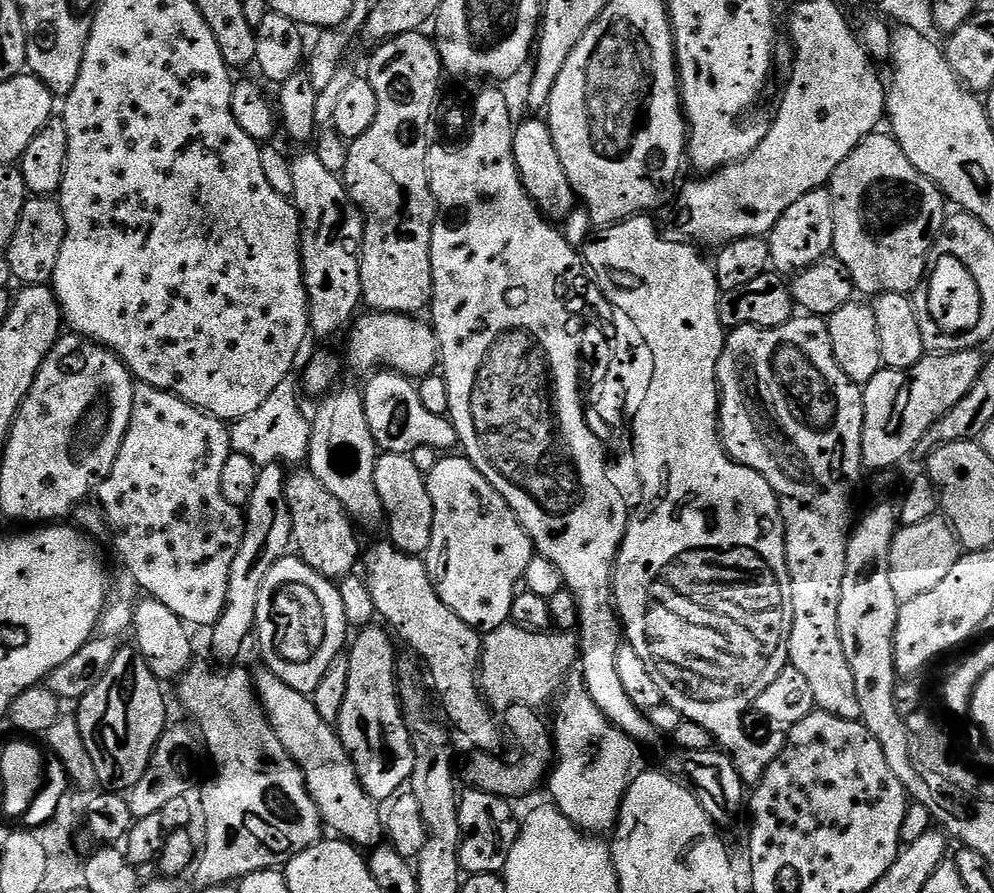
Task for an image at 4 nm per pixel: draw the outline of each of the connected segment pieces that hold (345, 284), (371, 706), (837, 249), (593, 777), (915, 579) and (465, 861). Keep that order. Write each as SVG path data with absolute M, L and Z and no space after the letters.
M300 150L296 157L291 157L290 163L294 174L294 190L290 199L300 215L300 264L304 268L304 289L308 295L308 327L313 337L324 340L327 336L338 335L345 327L344 332L357 315L356 307L362 304L360 251L364 245L364 216L344 188L343 179L326 170L315 151Z
M376 627L359 629L355 633L356 641L355 636L351 641L350 682L346 682L346 702L342 702L338 735L368 797L388 802L403 789L400 788L403 784L405 787L411 781L416 755L396 683L398 651L392 645L393 637L383 627Z
M873 134L867 136L857 148L852 151L850 158L846 158L846 162L842 162L842 166L838 166L838 170L834 170L830 181L830 191L832 193L832 205L834 206L834 242L832 243L832 252L846 266L846 270L850 270L850 278L852 279L852 287L857 293L865 292L868 298L875 298L882 292L903 292L912 294L916 287L923 285L926 280L926 273L929 271L928 252L933 251L936 238L940 231L944 228L946 219L946 211L944 212L944 204L946 198L934 186L934 182L930 182L930 178L926 178L922 174L918 174L918 170L914 170L914 166L910 166L910 158L906 158L906 154L902 154L902 146L898 146L898 142L891 134Z
M583 679L571 680L567 681L566 687L559 693L560 701L559 696L555 701L556 721L551 721L550 731L552 742L556 745L556 759L546 781L546 789L548 788L549 794L552 795L549 796L551 803L555 804L562 814L566 814L566 818L570 818L573 826L589 834L608 834L615 829L616 821L620 819L620 803L624 801L624 793L628 791L634 775L632 767L636 764L638 744L625 732L615 728L604 717L602 710L598 710L594 698L590 698L584 686Z
M933 518L914 526L901 527L892 539L890 550L890 582L894 585L894 594L903 602L918 598L918 594L926 594L926 590L934 590L934 586L950 574L950 566L958 562L961 554L960 542L952 525L943 519Z
M468 790L459 797L460 866L468 876L503 873L520 833L520 820L512 813L513 805L502 796Z

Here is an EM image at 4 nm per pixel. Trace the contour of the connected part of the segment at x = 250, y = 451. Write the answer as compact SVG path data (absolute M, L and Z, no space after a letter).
M289 378L278 382L278 386L274 386L270 398L266 398L266 402L262 402L262 406L258 406L258 410L246 414L246 418L235 421L231 425L233 453L245 455L250 462L257 466L265 464L300 466L307 461L312 425L309 417L307 415L304 417L304 412L300 409L302 392L297 381L296 384L294 381L295 379Z

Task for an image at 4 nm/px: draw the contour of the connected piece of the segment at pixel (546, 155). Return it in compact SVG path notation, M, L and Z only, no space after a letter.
M547 119L524 120L512 130L514 142L514 162L518 166L518 174L526 194L536 203L536 209L549 222L563 222L568 215L577 211L578 197L570 186L570 178L566 178L566 170L562 166L562 158L558 158L558 150L554 146L554 138L548 129Z

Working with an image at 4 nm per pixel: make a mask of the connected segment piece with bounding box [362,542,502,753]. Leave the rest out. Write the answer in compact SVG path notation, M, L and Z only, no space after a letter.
M384 542L384 544L376 544L372 549L365 551L362 556L362 568L368 571L368 576L366 575L366 583L369 588L370 597L373 598L374 606L376 607L376 616L381 620L384 619L383 623L387 625L389 629L397 637L401 636L406 643L409 644L411 651L415 653L417 657L426 665L427 675L430 677L430 684L436 687L436 696L440 699L440 704L444 707L444 712L448 715L448 720L469 740L469 745L472 748L480 748L483 752L495 753L497 751L496 747L500 744L500 732L502 736L502 728L496 725L496 720L492 715L494 715L493 709L490 707L487 700L484 698L483 691L478 683L478 673L480 671L480 653L482 651L482 636L481 633L477 632L475 628L471 628L466 622L462 622L462 618L458 618L458 614L454 614L454 610L450 610L450 606L446 606L446 602L442 602L442 598L438 598L438 594L434 590L434 586L430 582L430 574L428 573L427 563L419 556L412 556L408 552L403 552L398 550L390 542Z

